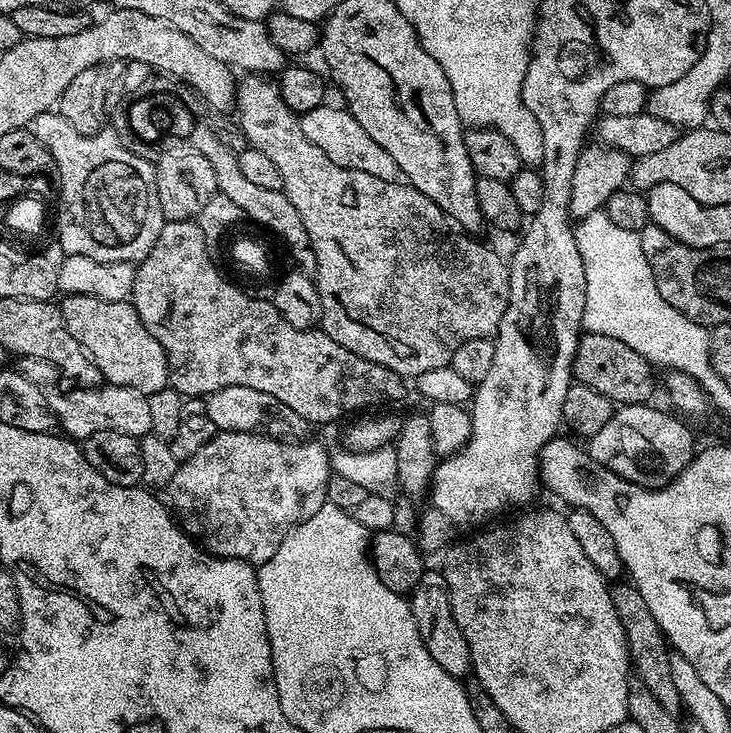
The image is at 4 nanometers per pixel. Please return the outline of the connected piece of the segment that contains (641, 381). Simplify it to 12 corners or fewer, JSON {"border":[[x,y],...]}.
{"border":[[581,335],[575,383],[616,406],[649,403],[653,364],[618,338]]}

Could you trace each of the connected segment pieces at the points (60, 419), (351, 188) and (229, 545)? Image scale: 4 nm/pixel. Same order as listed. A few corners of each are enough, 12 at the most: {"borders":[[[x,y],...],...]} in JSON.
{"borders":[[[49,360],[18,371],[50,402],[56,423],[82,442],[98,430],[143,438],[150,402],[130,386],[60,389]],[[267,75],[249,145],[306,226],[319,327],[405,378],[495,337],[510,267],[330,162]],[[217,431],[166,489],[213,556],[259,566],[328,498],[316,440]]]}

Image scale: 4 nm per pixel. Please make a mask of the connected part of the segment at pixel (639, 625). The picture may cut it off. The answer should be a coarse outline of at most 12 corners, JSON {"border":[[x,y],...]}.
{"border":[[613,583],[635,679],[666,710],[682,705],[670,645],[646,598]]}

